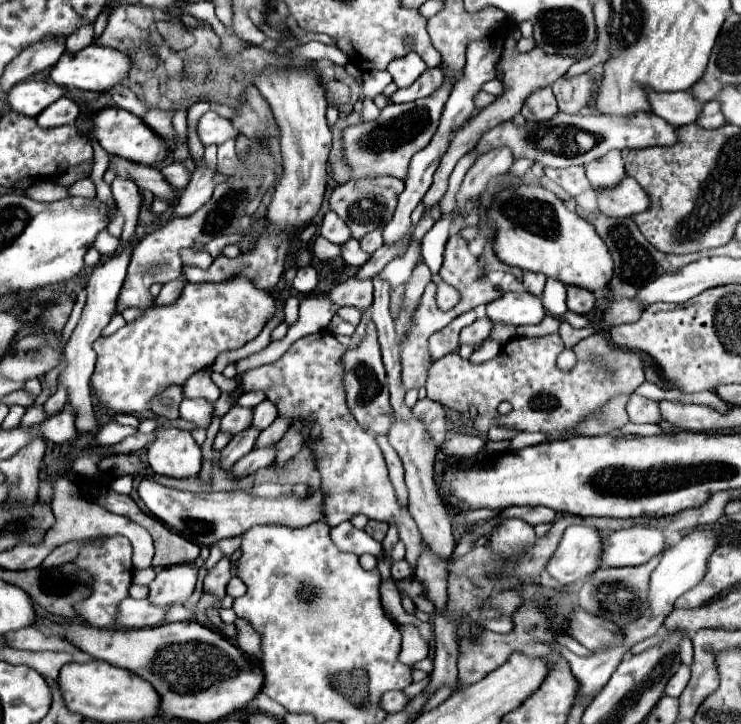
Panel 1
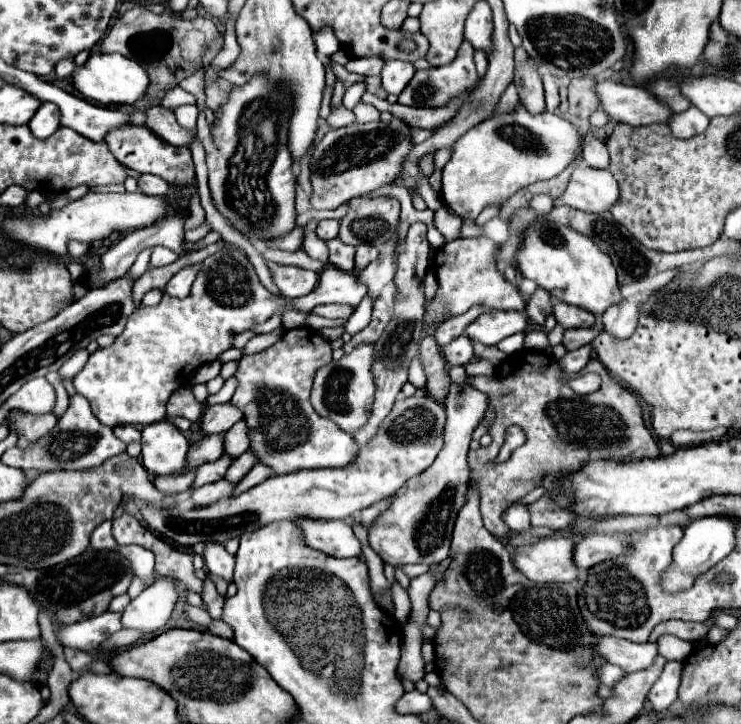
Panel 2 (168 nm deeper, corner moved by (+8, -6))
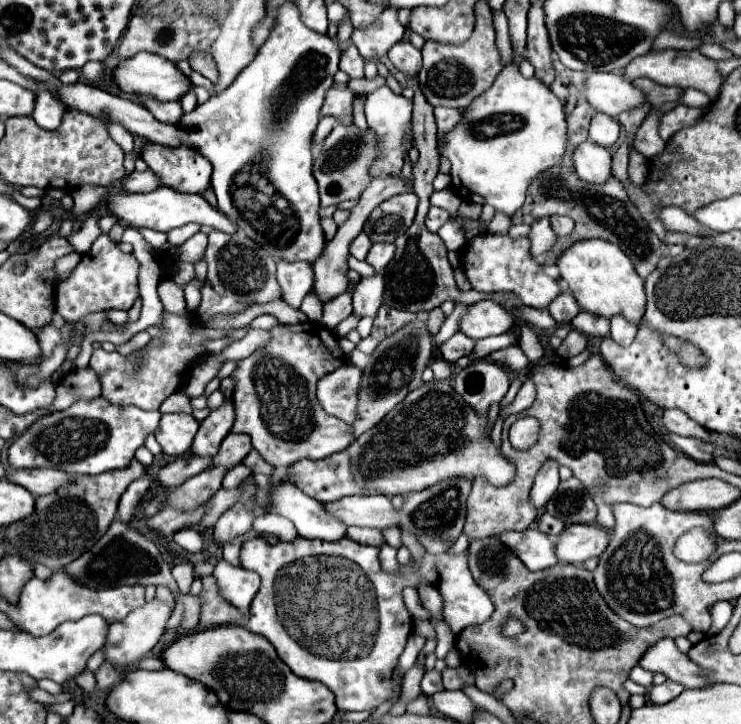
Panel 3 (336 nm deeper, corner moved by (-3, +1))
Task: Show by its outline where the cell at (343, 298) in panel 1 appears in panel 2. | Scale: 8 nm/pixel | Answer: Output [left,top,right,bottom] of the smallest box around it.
[313,305,353,319]

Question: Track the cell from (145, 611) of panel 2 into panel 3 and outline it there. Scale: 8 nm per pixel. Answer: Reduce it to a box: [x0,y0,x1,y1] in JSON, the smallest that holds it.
[104,596,172,670]

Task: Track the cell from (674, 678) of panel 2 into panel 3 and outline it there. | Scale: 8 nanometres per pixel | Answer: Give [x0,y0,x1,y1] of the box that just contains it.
[650,680,684,704]

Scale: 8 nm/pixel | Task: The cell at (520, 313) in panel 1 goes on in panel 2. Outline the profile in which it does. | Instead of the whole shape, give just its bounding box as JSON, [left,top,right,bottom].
[465,311,527,345]

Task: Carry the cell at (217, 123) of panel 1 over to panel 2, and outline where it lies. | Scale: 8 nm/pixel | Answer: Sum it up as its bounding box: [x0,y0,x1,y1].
[145,105,195,147]

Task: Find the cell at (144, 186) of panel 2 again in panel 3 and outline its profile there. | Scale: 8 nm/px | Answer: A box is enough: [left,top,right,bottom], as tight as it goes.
[120,168,162,192]

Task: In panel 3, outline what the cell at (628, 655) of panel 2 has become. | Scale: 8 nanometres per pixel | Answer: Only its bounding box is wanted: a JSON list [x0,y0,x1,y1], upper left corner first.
[638,638,708,688]

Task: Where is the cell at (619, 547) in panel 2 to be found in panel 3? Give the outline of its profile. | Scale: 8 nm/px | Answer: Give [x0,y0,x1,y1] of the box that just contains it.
[556,524,610,564]

